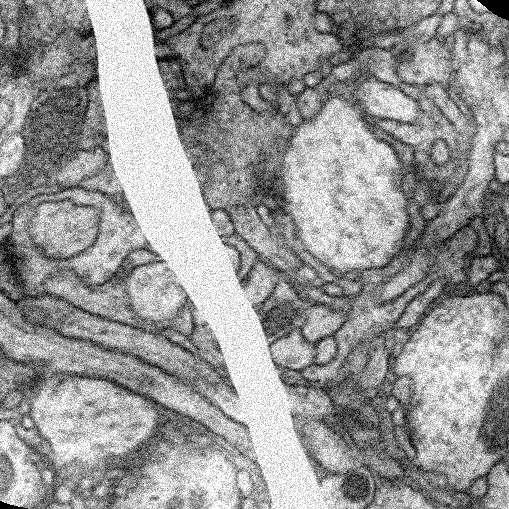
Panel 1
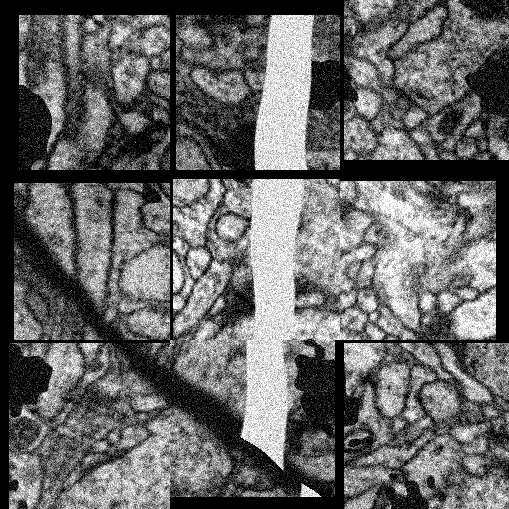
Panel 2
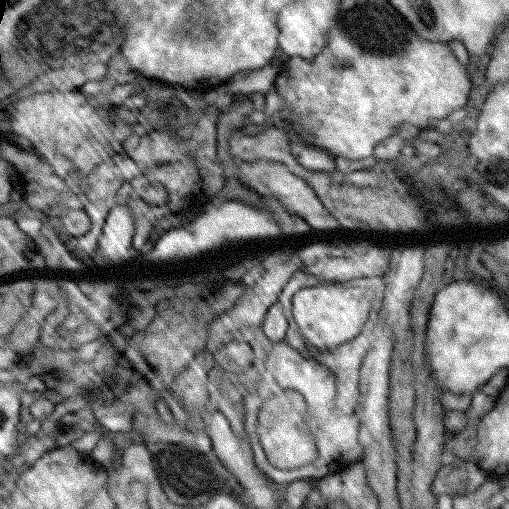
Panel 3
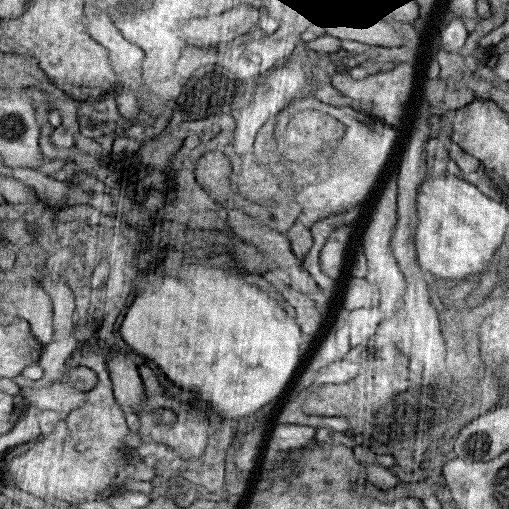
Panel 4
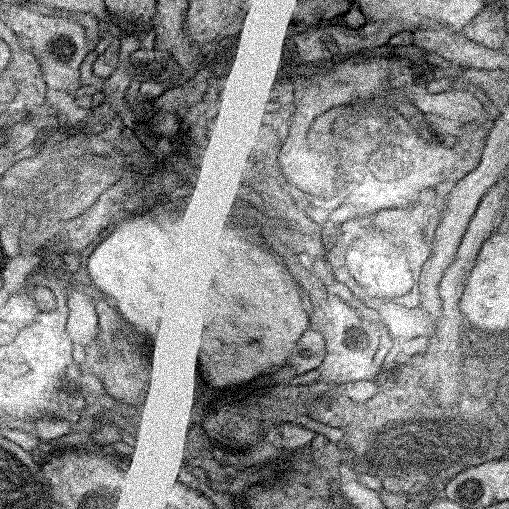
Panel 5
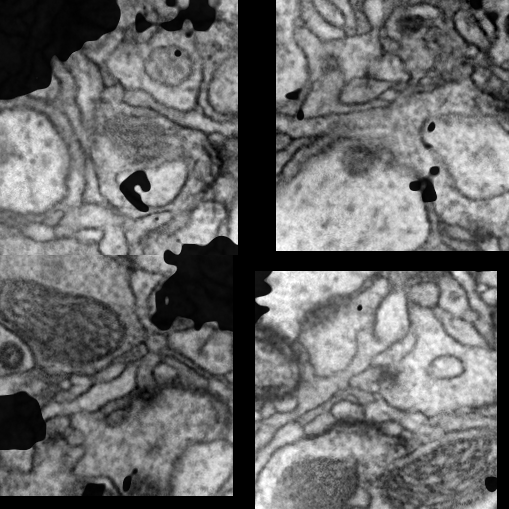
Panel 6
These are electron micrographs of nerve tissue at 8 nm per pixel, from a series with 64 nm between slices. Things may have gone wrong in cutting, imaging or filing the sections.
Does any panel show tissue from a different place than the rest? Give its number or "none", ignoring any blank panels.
none

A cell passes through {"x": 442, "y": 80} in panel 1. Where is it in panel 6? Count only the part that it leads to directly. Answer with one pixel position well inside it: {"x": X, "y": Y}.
{"x": 424, "y": 296}

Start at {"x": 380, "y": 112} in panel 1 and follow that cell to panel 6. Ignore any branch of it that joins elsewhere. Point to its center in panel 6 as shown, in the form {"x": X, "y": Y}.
{"x": 392, "y": 323}

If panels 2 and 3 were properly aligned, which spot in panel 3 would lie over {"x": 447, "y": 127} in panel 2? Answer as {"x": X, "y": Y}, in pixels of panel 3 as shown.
{"x": 57, "y": 427}

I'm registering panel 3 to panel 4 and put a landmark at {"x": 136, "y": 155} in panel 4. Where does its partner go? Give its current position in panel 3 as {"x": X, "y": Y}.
{"x": 116, "y": 400}

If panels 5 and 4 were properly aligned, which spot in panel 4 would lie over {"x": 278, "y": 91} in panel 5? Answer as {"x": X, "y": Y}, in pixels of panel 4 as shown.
{"x": 216, "y": 115}

